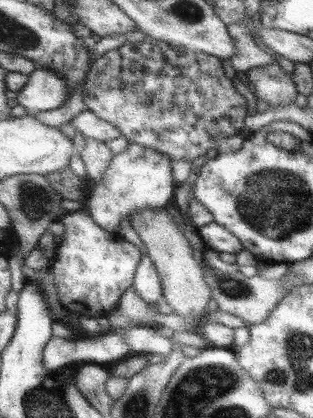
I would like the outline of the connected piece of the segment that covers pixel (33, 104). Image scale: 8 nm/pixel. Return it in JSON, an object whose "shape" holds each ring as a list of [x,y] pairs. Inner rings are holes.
{"shape":[[[39,67],[29,78],[28,84],[17,93],[16,103],[20,104],[28,115],[35,117],[38,112],[57,110],[64,106],[70,94],[70,83],[58,71]]]}

